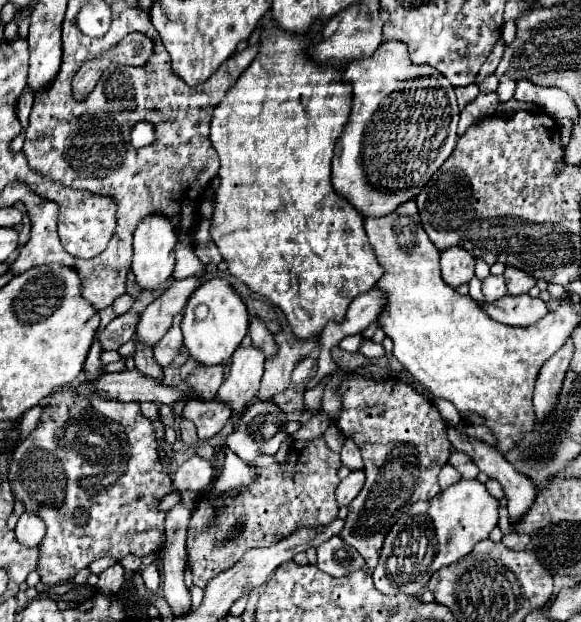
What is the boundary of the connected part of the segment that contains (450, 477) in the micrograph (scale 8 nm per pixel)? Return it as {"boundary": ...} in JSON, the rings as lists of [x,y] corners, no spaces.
{"boundary":[[[447,463],[447,465],[443,465],[443,469],[441,469],[441,473],[439,473],[439,487],[441,487],[441,491],[445,491],[449,485],[453,485],[453,483],[457,483],[461,479],[461,475]]]}

